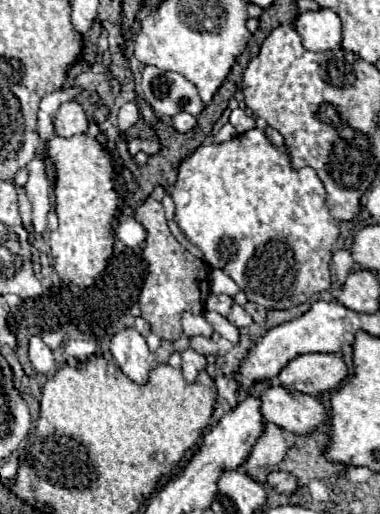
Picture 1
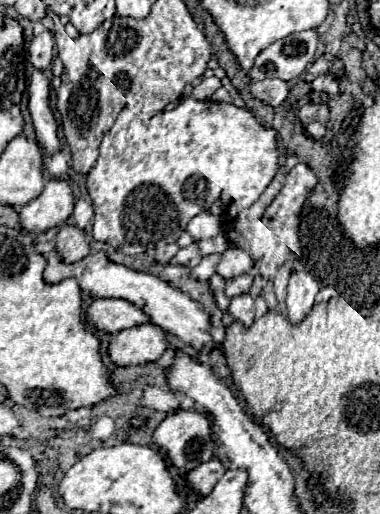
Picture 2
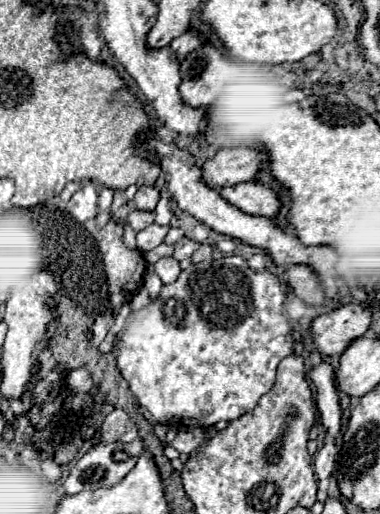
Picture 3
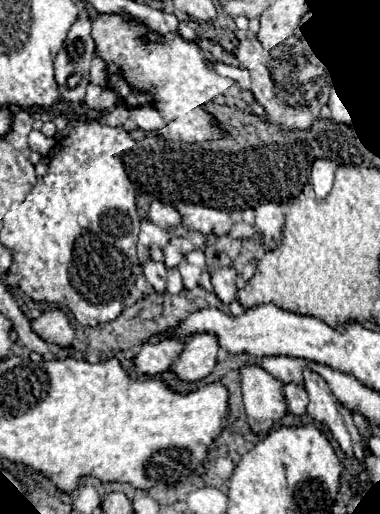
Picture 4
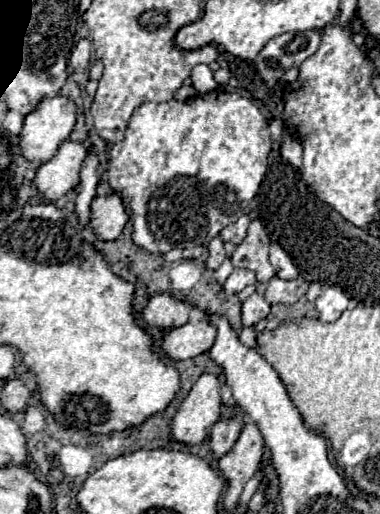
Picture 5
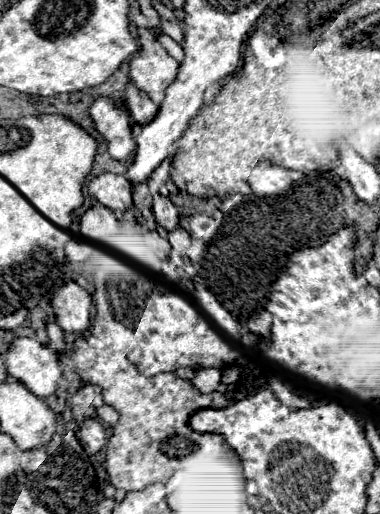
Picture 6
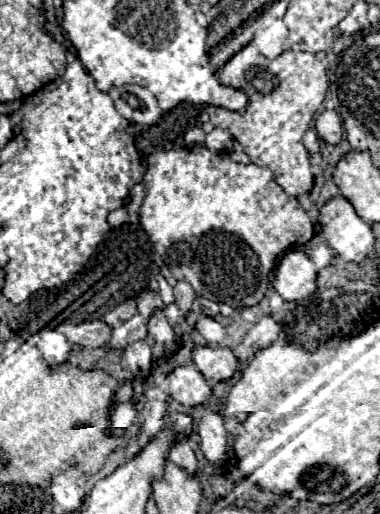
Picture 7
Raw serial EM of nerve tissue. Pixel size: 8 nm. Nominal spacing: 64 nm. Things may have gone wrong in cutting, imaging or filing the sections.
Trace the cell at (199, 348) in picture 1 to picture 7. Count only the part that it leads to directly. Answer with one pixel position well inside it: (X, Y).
(93, 335)

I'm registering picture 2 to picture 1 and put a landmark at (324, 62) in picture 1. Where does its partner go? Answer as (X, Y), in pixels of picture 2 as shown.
(130, 31)

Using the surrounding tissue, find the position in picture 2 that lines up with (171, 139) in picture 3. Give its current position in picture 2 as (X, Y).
(219, 372)

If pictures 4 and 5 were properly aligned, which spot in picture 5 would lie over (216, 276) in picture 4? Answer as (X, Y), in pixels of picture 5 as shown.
(251, 300)

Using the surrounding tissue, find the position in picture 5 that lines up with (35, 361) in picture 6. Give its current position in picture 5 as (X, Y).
(64, 170)

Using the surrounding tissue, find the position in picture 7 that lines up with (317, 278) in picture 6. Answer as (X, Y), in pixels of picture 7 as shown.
(53, 252)

